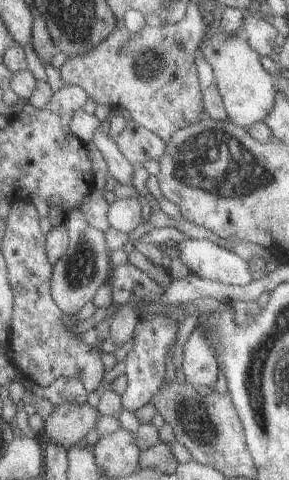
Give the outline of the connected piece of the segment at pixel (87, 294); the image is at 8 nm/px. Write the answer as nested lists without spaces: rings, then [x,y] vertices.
[[[79,209],[65,215],[63,225],[66,227],[69,243],[65,254],[52,266],[50,296],[65,315],[75,315],[93,299],[97,290],[107,283],[112,265],[110,254],[106,250],[104,234],[88,226]]]

